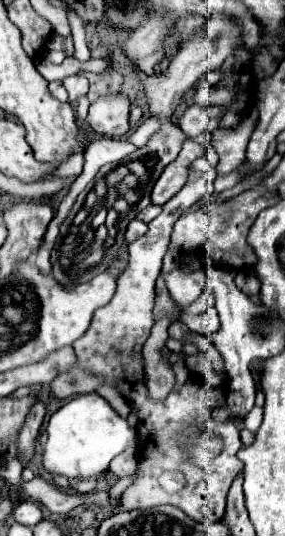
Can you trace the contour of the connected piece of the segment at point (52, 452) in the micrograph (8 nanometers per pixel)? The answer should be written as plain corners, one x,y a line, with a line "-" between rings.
98,393
78,395
66,405
62,405
48,421
48,441
44,447
42,465
54,475
66,479
90,479
104,473
110,461
122,453
128,445
136,445
136,435
128,427
128,421
122,419
110,403

